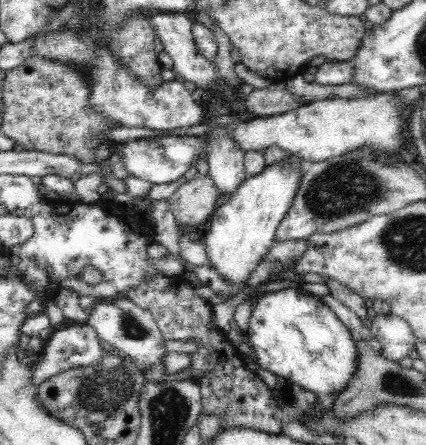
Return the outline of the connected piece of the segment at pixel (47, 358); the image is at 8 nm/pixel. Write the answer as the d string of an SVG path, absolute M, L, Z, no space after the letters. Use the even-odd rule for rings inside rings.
M87 322L54 331L43 342L42 353L38 363L36 363L35 368L32 370L30 383L37 388L37 386L40 386L45 380L69 368L80 368L98 364L105 355L100 341L101 338L96 332L96 329Z

